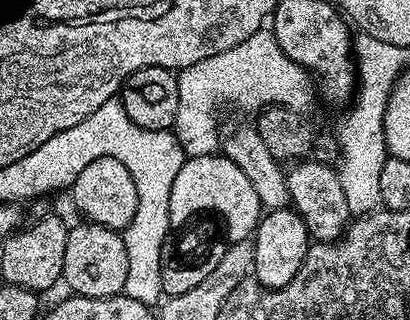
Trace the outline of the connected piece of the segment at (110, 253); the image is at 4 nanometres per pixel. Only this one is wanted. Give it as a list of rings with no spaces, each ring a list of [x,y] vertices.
[[[92,223],[72,224],[67,230],[63,281],[80,297],[117,297],[129,275],[129,255],[125,255],[122,232]]]

